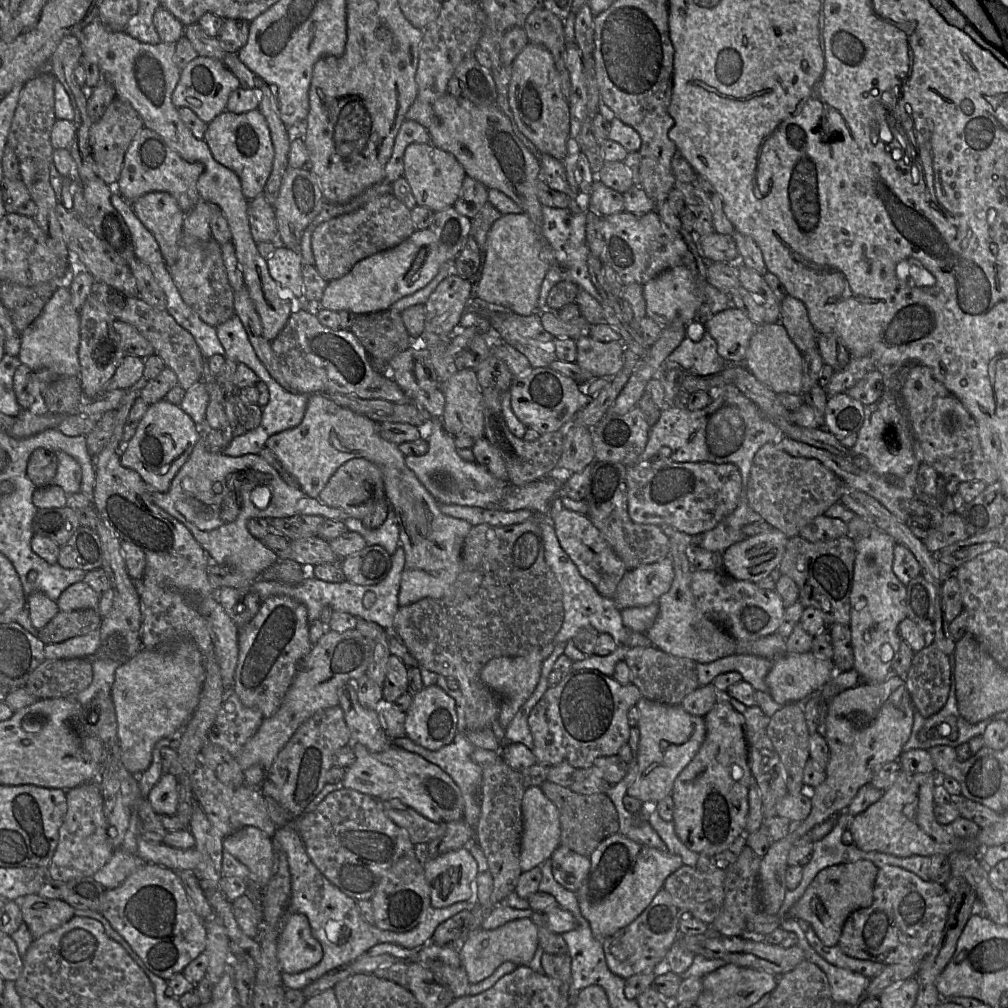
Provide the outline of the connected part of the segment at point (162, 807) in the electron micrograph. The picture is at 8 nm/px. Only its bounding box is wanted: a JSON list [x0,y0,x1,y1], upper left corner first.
[147,772,178,816]

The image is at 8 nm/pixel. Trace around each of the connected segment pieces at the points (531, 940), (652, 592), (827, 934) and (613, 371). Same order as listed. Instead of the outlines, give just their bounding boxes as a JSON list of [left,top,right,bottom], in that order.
[[459,919,539,984],[614,557,674,610],[788,860,879,946],[575,336,624,378]]

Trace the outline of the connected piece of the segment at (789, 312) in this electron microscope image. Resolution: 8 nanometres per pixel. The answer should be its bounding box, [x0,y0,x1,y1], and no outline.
[780,295,818,353]

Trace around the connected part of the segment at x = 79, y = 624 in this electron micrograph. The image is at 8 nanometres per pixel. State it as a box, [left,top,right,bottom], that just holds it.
[36,609,102,645]

